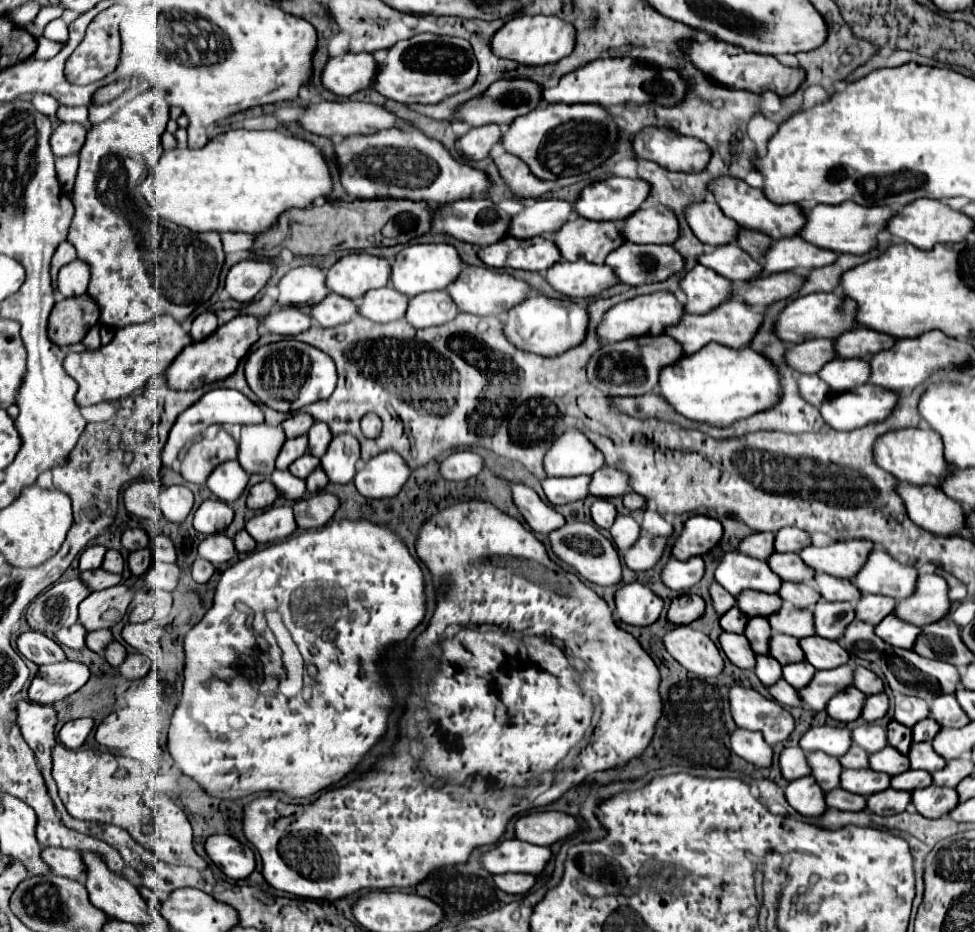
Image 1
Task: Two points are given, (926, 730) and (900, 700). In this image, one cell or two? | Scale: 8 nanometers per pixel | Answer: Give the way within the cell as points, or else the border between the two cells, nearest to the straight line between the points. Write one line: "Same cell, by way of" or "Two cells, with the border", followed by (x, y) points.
Two cells, with the border (912, 728), (918, 722), (921, 722), (923, 719), (926, 719), (929, 716)

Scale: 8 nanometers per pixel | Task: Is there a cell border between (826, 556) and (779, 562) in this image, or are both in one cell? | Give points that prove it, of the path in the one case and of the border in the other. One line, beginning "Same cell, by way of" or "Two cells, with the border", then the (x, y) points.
Two cells, with the border (798, 554), (798, 556), (802, 559), (802, 562), (805, 563), (807, 567), (813, 569), (814, 572)

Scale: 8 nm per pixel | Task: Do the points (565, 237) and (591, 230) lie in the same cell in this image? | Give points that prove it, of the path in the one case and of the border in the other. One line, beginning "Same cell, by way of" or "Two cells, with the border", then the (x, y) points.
Same cell, by way of (574, 236)

